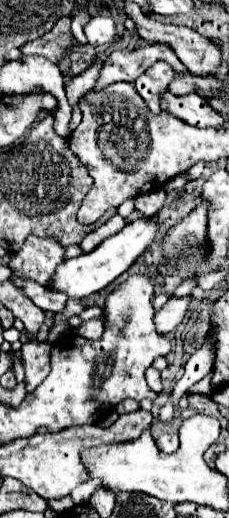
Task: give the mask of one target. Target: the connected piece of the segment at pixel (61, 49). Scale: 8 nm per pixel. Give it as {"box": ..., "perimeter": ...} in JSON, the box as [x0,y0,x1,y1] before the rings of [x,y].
{"box":[21,17,75,63],"perimeter":[[[61,17],[57,21],[57,25],[49,33],[45,33],[45,37],[39,37],[39,39],[23,45],[21,53],[23,55],[41,55],[53,63],[59,63],[67,55],[69,47],[75,43],[73,35],[69,31],[69,25],[71,25],[71,19]]]}

